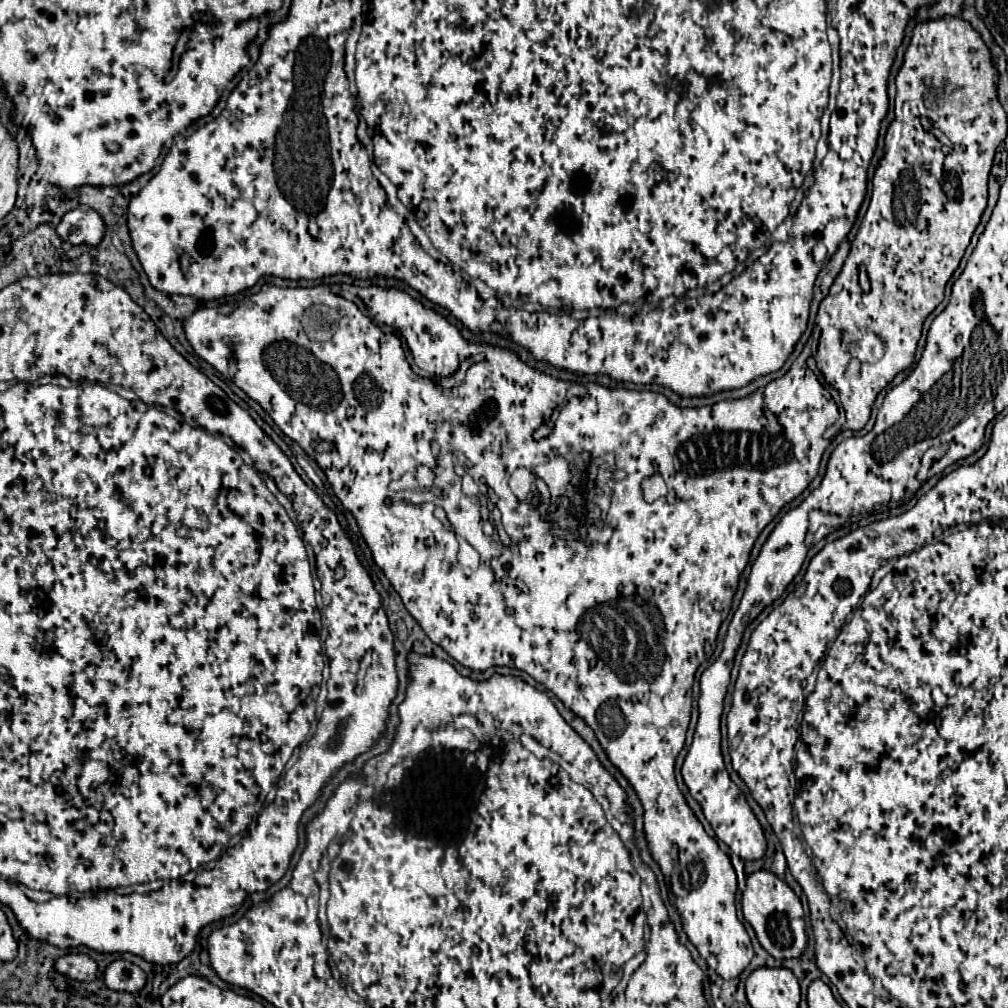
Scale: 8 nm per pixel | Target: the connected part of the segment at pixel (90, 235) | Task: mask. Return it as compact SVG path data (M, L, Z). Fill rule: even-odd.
M93 209L67 211L57 225L57 235L71 245L97 245L103 239L103 231L103 219Z

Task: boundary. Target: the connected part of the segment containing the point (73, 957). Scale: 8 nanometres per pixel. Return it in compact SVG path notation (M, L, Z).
M69 953L55 961L55 971L77 981L93 981L97 977L97 965L89 955Z

